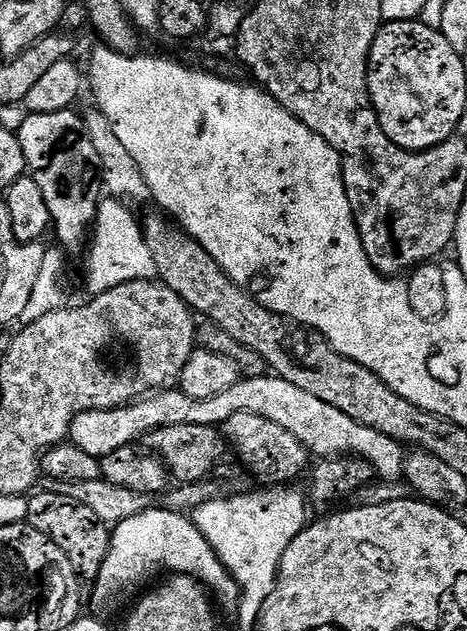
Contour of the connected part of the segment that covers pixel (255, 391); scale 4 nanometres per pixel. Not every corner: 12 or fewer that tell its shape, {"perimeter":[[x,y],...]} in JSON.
{"perimeter":[[274,373],[194,399],[181,389],[86,411],[69,439],[102,460],[165,425],[257,413],[312,456],[403,479],[404,444]]}

